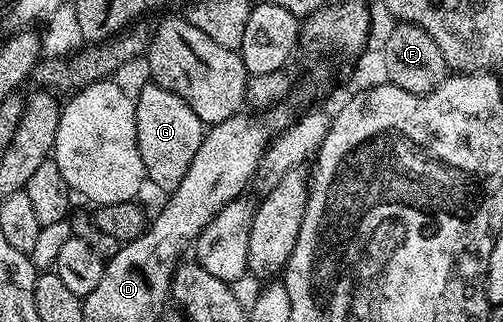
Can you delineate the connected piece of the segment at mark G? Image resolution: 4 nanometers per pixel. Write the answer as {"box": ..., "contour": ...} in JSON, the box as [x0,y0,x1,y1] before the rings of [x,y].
{"box":[135,84,207,195],"contour":[[[148,84],[135,93],[139,159],[143,159],[148,184],[168,195],[183,183],[183,175],[187,175],[191,159],[195,159],[195,151],[199,151],[199,143],[203,143],[207,126],[191,107],[187,107],[187,103],[183,103],[183,99],[179,99],[179,95],[167,91],[162,85]]]}

